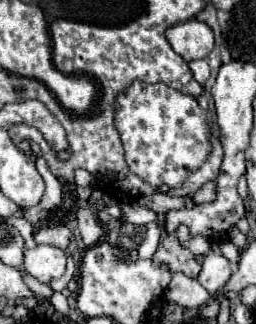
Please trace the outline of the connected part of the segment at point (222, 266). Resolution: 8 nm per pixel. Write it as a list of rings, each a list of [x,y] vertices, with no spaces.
[[[210,252],[204,258],[204,264],[202,264],[202,272],[198,276],[198,282],[210,294],[214,294],[218,288],[222,288],[230,280],[230,274],[232,274],[230,260],[226,256],[222,256],[220,252]]]

